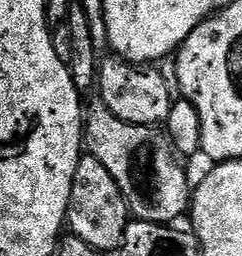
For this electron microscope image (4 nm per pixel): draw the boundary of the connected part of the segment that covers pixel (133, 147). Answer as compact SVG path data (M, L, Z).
M93 99L93 102L88 102L87 108L83 113L83 145L87 150L88 156L99 159L99 163L103 163L103 167L107 167L107 172L110 173L111 179L115 179L115 183L119 186L119 191L123 195L123 199L127 203L130 214L136 220L146 221L147 223L155 223L156 225L168 225L170 223L177 223L181 216L188 214L191 209L191 181L189 185L189 177L185 174L185 169L181 166L182 158L179 156L176 149L173 148L173 142L170 141L168 133L165 132L164 128L156 125L132 125L127 123L123 119L119 119L113 114L106 105L100 101L100 99Z

